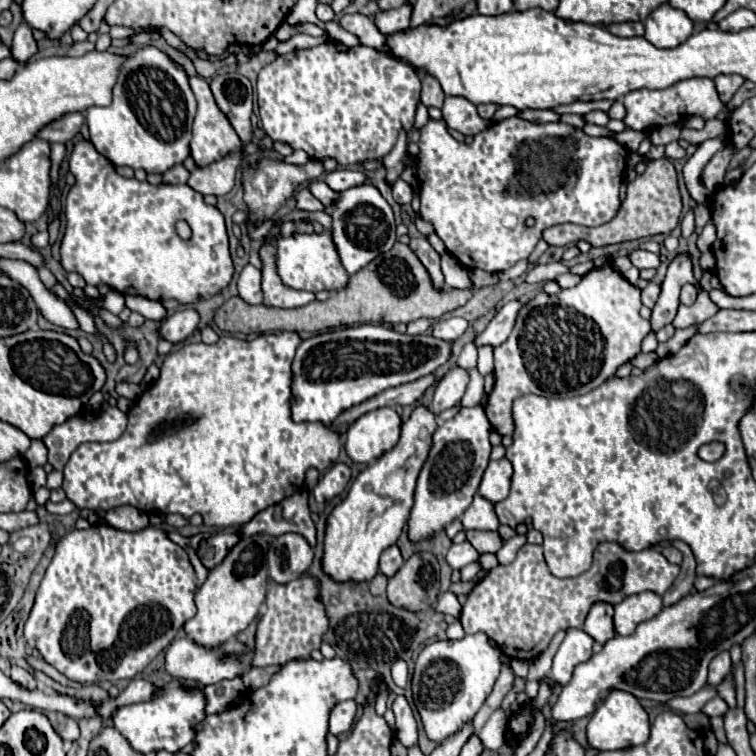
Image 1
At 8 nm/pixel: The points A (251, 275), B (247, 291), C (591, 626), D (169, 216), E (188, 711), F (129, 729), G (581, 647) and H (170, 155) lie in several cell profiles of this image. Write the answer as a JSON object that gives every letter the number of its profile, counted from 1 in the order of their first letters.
{"A":1,"B":1,"C":2,"D":3,"E":4,"F":4,"G":5,"H":6}

